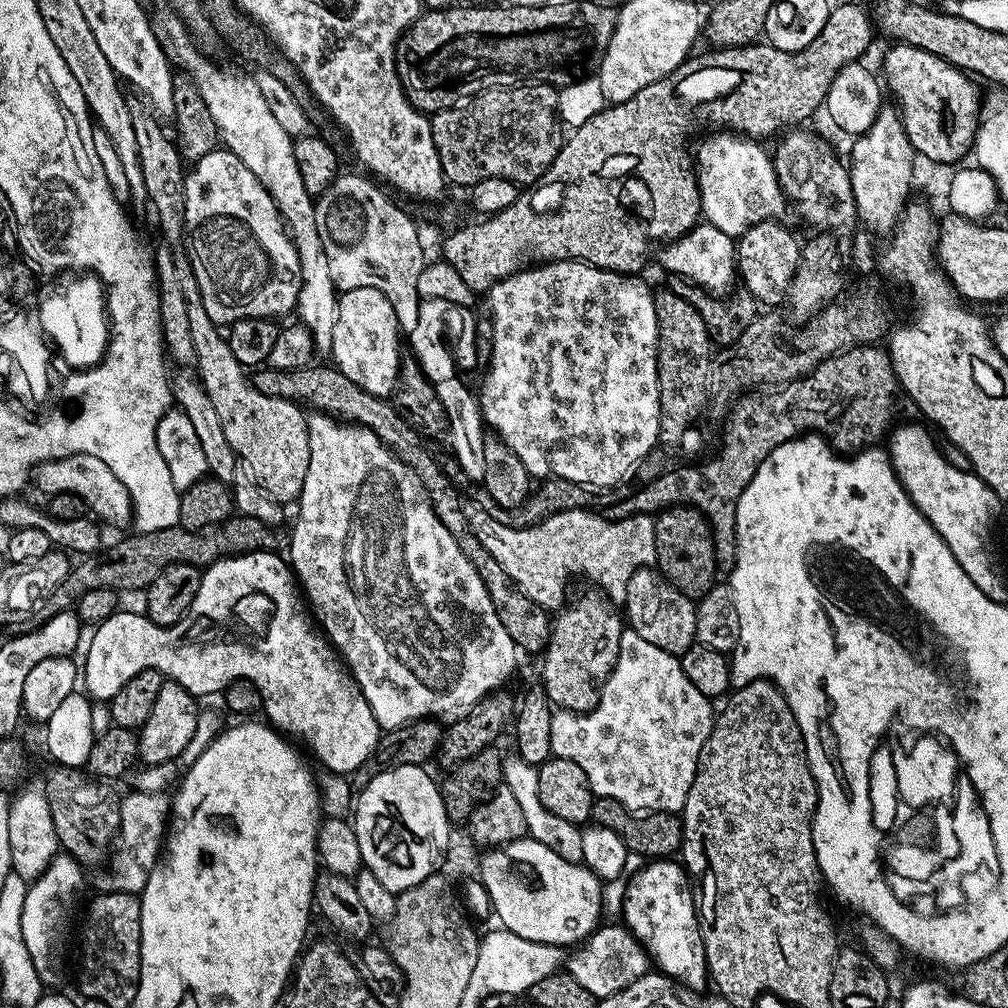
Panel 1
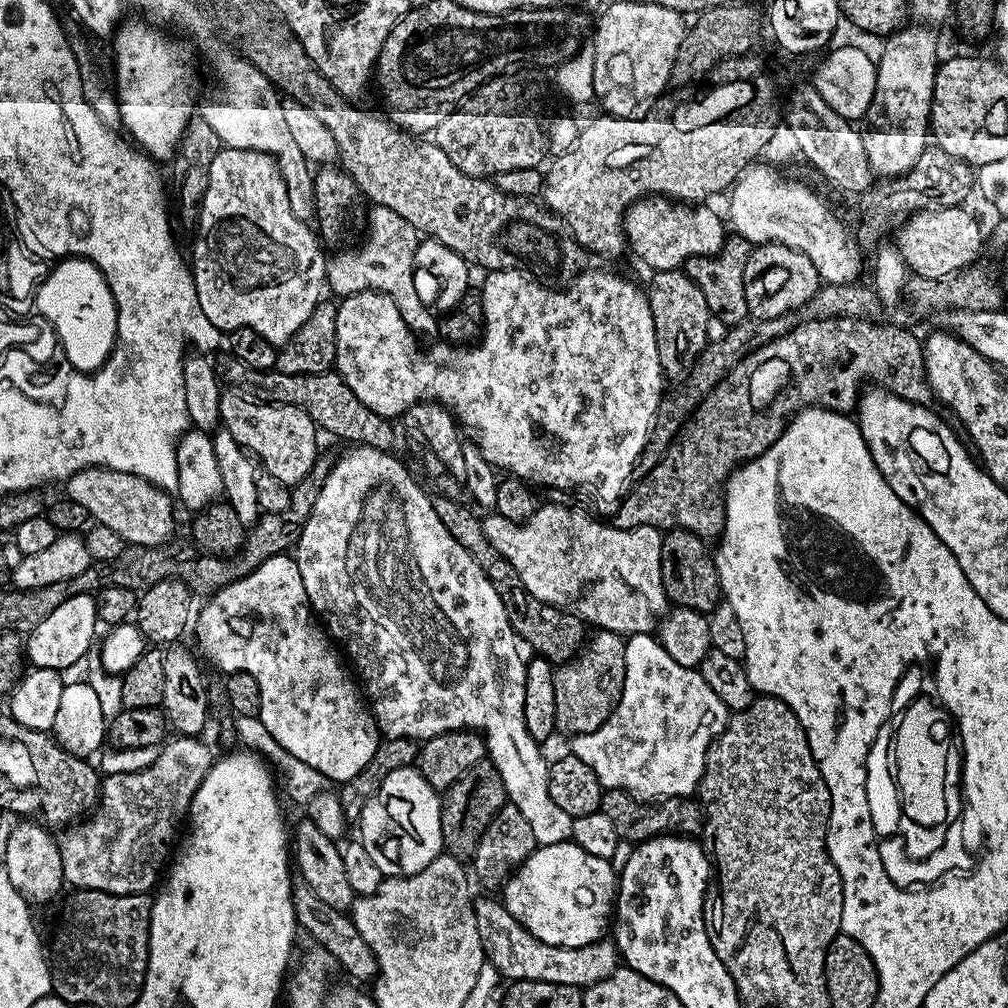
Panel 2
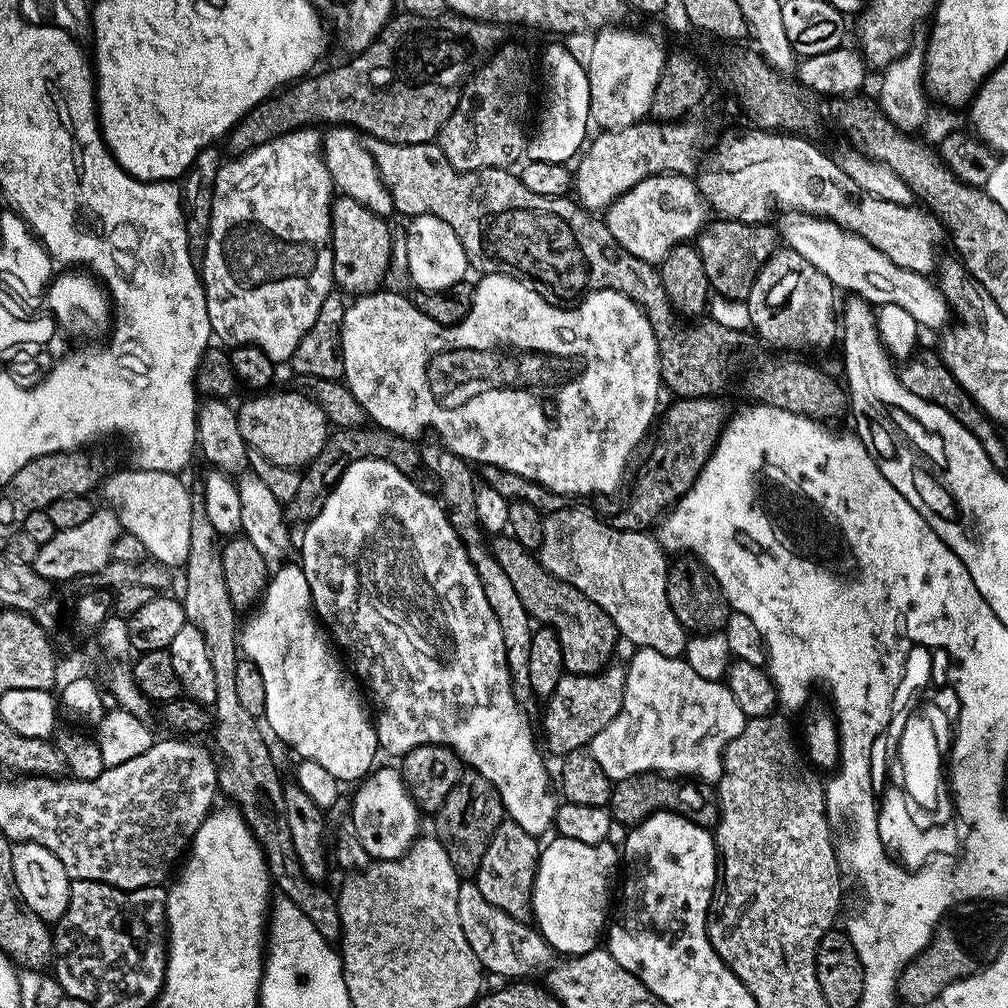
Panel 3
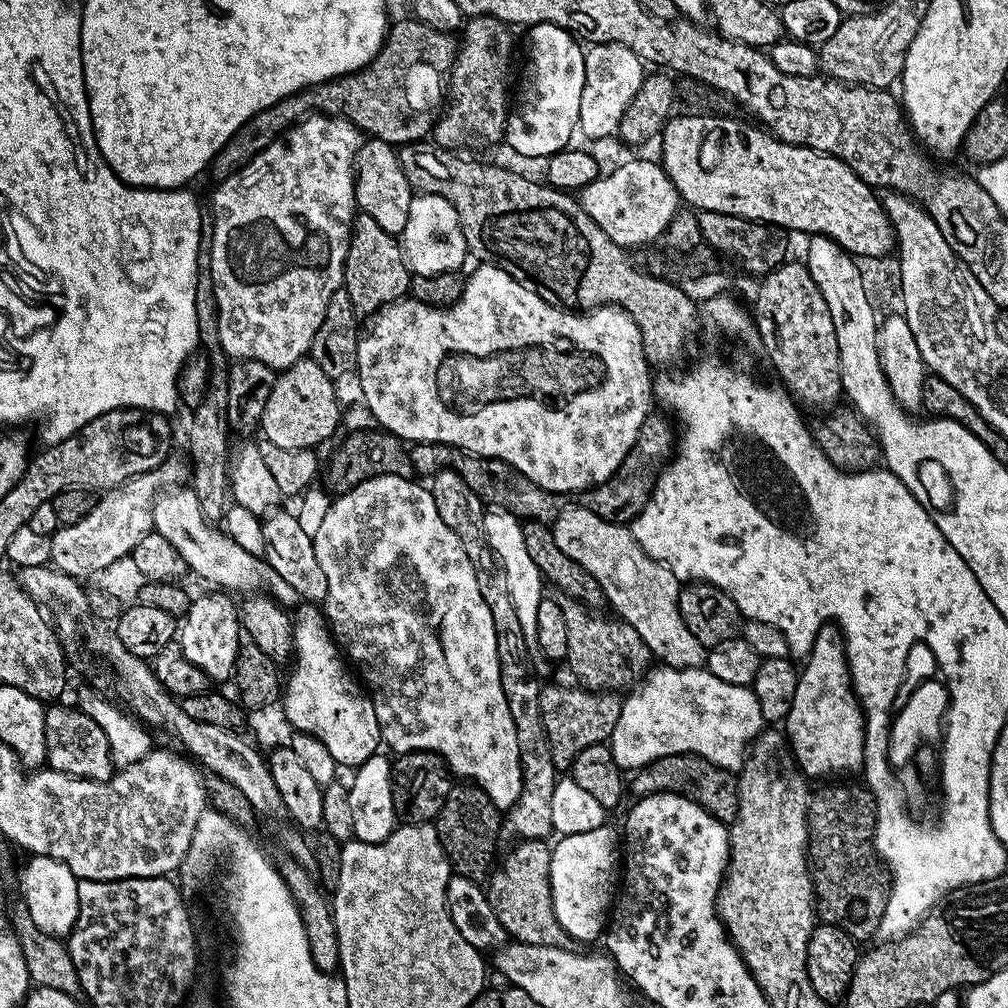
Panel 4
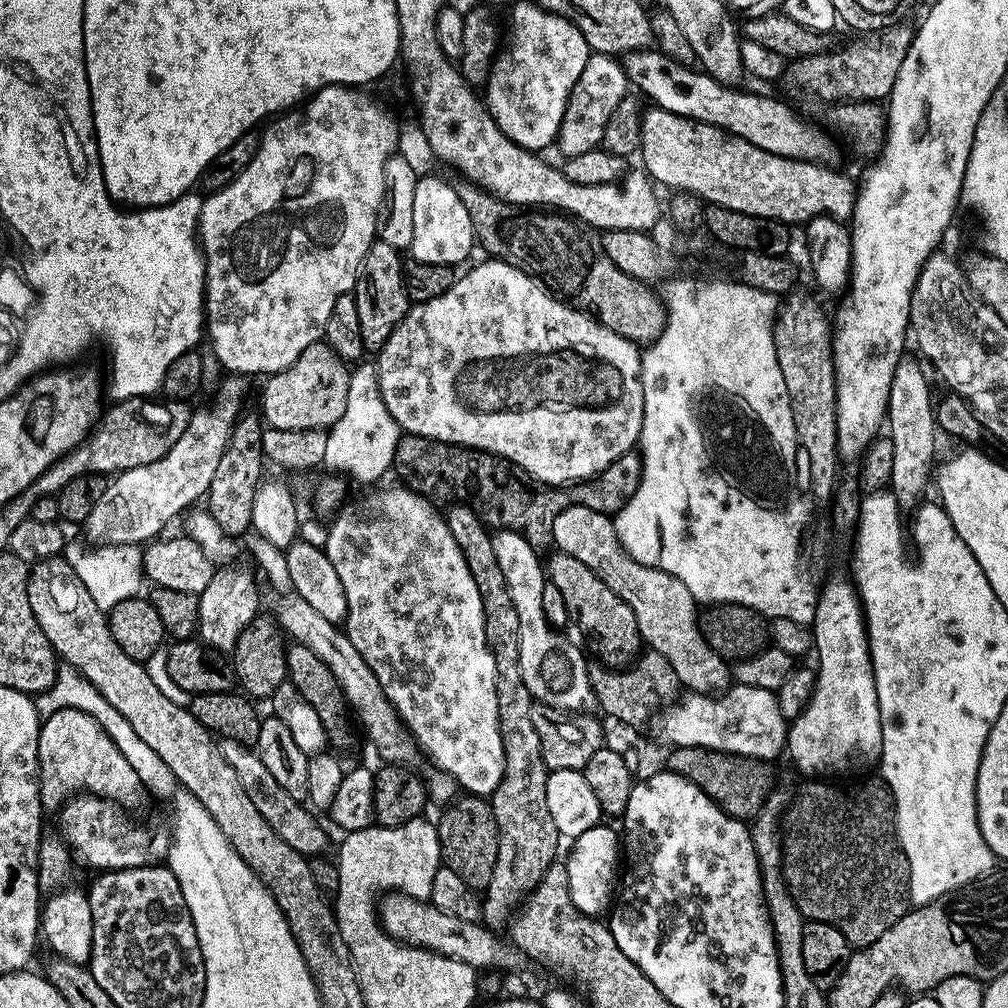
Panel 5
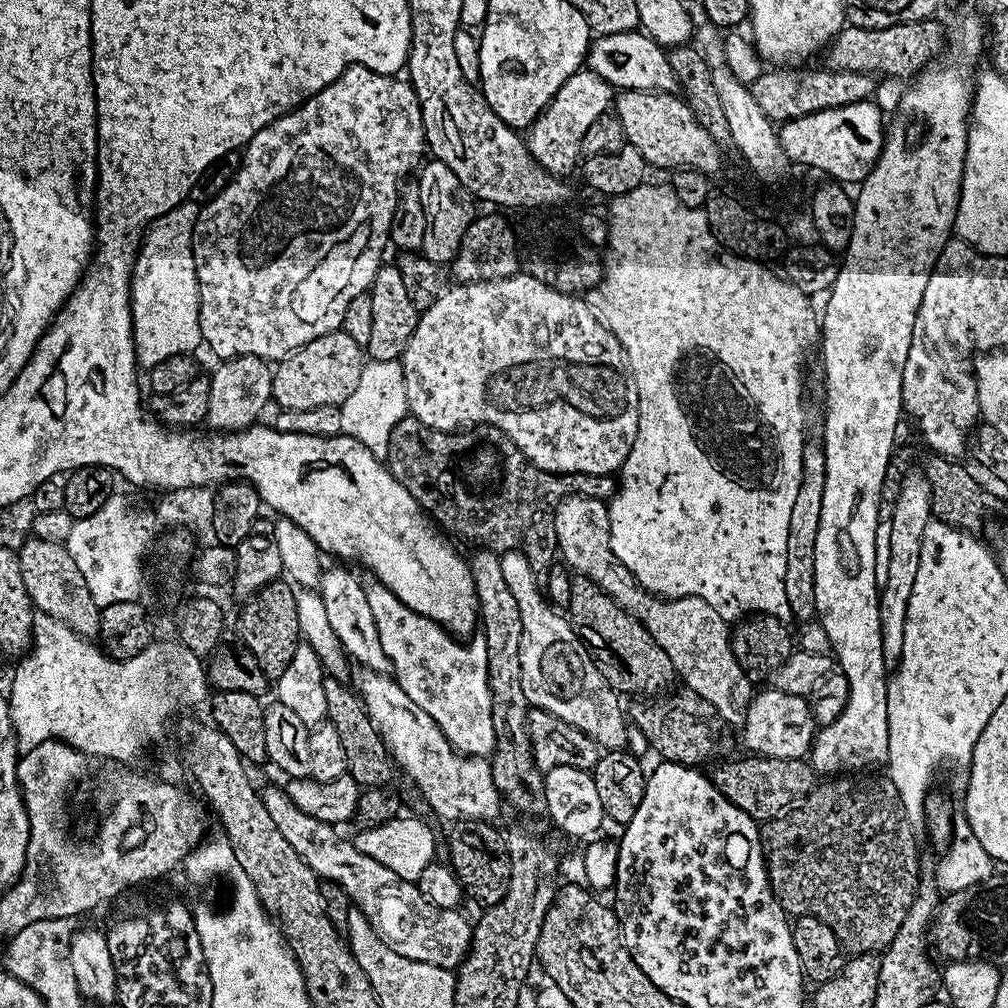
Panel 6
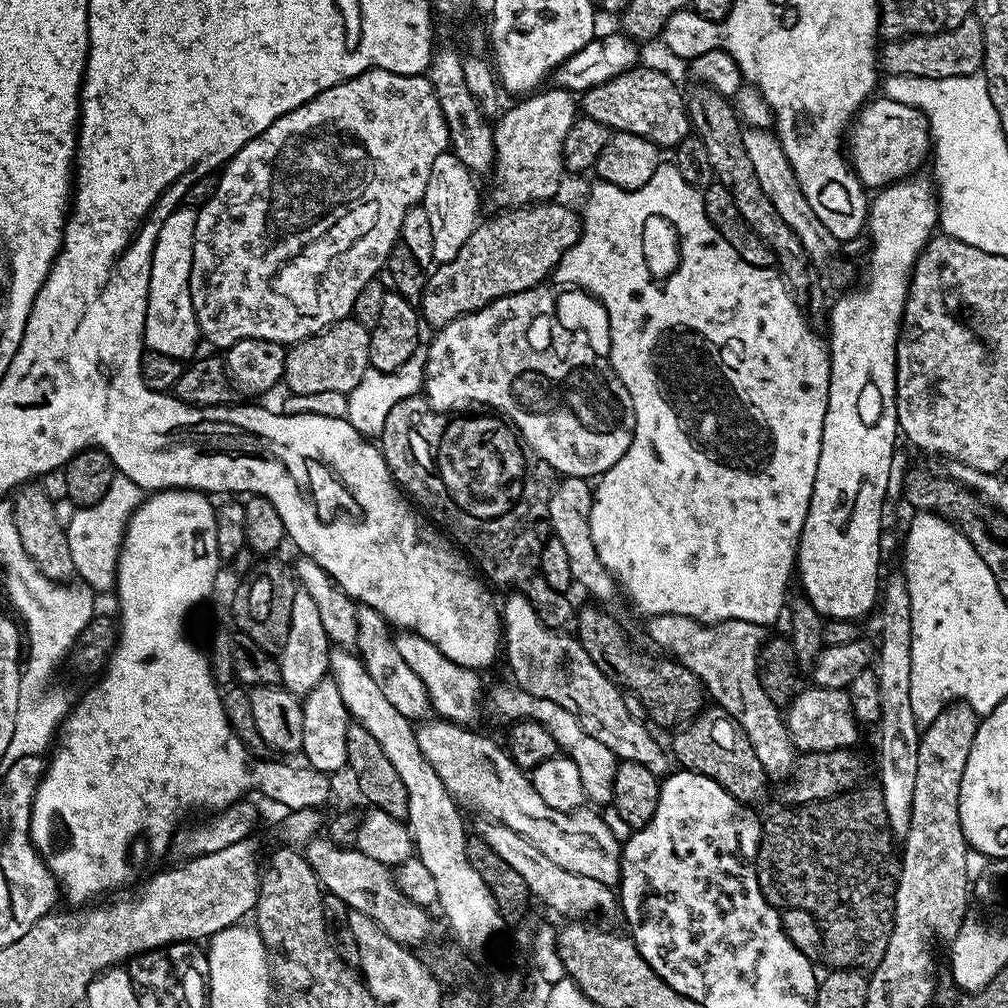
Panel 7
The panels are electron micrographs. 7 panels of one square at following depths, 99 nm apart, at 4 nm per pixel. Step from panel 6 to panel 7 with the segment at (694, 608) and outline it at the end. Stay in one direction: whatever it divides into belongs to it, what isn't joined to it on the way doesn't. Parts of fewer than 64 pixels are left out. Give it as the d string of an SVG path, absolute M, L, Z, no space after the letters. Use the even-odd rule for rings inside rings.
M565 476L548 497L548 522L551 535L562 542L570 557L570 574L577 585L581 584L592 596L608 600L618 592L618 581L598 558L594 550L594 538L590 538L590 510L592 509L593 485L582 476ZM662 612L651 617L648 624L648 636L654 643L665 648L679 663L691 670L704 684L705 693L716 699L721 713L727 714L743 728L754 746L754 754L758 754L758 762L762 762L765 773L769 777L787 777L792 765L798 759L798 749L788 734L788 725L781 709L773 704L772 699L760 681L760 647L766 639L766 628L763 624L742 622L741 620L721 620L719 624L705 624L693 620L691 616L675 616L673 612Z

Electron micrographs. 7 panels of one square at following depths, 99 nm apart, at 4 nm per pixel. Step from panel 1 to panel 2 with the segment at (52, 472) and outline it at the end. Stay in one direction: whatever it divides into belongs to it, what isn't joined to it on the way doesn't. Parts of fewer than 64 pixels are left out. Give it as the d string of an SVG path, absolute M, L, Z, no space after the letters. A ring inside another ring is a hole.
M83 468L81 472L74 472L67 477L67 484L67 499L79 502L95 523L114 530L129 545L141 544L147 548L153 548L156 544L169 543L171 536L168 535L172 532L173 497L161 488L154 487L146 478L138 478L134 474L126 474L113 468Z

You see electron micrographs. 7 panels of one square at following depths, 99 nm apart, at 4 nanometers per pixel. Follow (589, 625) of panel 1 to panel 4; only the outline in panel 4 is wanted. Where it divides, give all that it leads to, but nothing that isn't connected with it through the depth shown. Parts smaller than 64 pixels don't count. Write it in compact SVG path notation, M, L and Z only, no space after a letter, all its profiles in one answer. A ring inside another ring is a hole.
M552 684L549 688L547 685L540 690L542 726L546 730L550 754L557 770L571 769L574 758L578 758L586 746L603 744L611 737L622 703L621 697L612 690L593 692L583 686L571 687L563 688L560 684Z

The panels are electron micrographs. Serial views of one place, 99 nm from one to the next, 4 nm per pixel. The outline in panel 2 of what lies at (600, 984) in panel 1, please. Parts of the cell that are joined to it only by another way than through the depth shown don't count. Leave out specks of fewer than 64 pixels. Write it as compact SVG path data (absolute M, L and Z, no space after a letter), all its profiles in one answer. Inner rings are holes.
M477 899L472 909L487 963L492 964L505 981L558 982L583 990L609 976L621 963L620 951L611 939L601 938L586 946L550 946L523 928L499 899Z

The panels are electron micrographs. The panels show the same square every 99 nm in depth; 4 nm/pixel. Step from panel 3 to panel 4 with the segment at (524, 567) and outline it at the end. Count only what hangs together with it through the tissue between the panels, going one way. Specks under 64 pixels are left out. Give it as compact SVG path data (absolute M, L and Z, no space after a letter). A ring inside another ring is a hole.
M567 598L560 600L562 606L562 615L566 617L566 654L568 659L566 667L576 675L575 683L583 686L593 692L602 692L605 690L628 690L633 687L632 679L643 677L645 673L653 667L654 657L650 646L642 642L642 634L634 630L627 622L619 618L613 618L611 615L600 616L599 611L593 610L580 604L577 600Z

